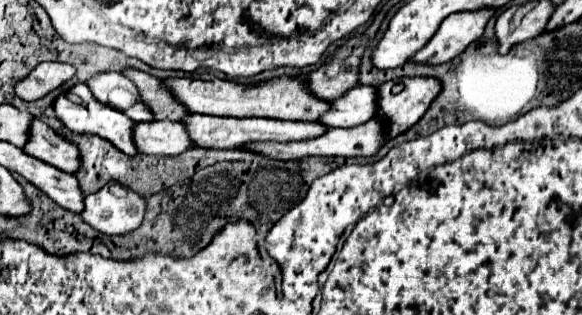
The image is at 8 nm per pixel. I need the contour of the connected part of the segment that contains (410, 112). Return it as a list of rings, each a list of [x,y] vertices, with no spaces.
[[[406,76],[378,86],[378,116],[384,116],[388,120],[388,138],[394,138],[412,128],[424,116],[424,112],[430,108],[430,104],[438,98],[440,92],[442,82],[432,76]]]

